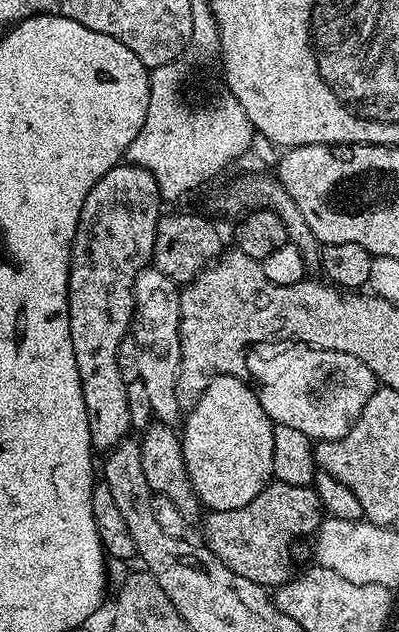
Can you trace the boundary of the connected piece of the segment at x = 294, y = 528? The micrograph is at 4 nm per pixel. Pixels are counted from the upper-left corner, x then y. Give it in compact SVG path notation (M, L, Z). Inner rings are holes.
M273 479L258 498L246 502L246 506L229 512L209 511L207 515L203 517L202 537L206 547L226 562L234 574L242 574L242 578L250 578L250 582L275 590L292 579L292 543L303 536L311 537L320 527L322 505L315 487L292 486L290 482Z

